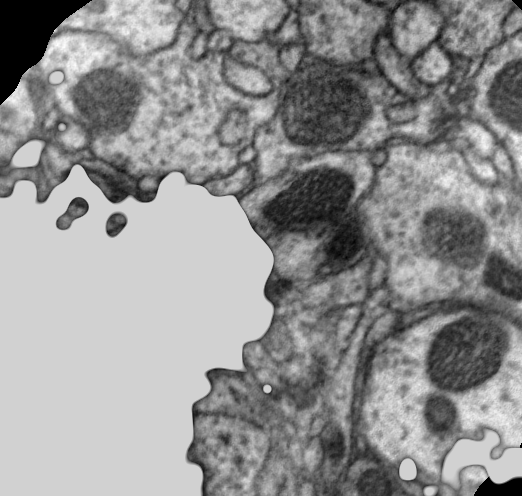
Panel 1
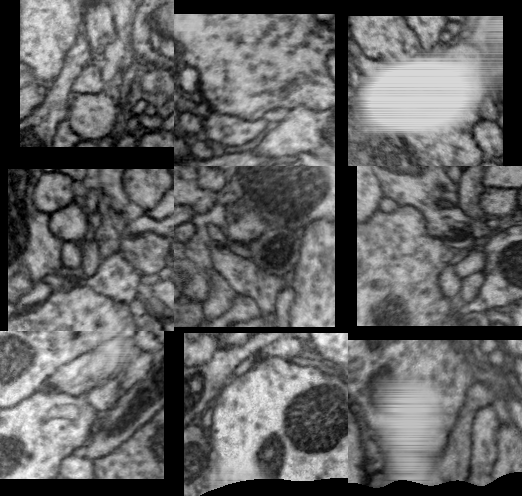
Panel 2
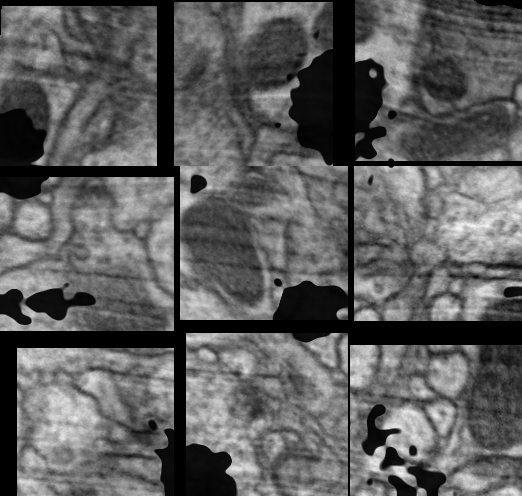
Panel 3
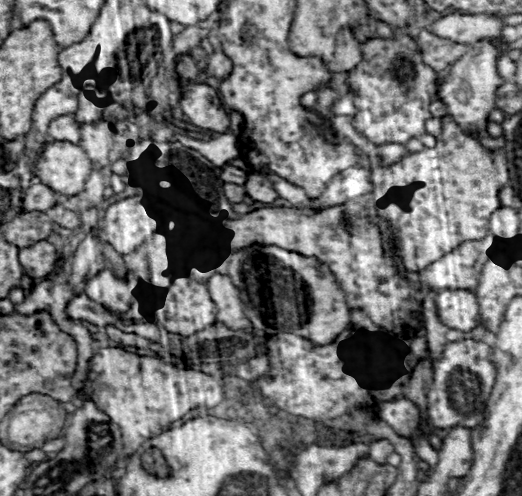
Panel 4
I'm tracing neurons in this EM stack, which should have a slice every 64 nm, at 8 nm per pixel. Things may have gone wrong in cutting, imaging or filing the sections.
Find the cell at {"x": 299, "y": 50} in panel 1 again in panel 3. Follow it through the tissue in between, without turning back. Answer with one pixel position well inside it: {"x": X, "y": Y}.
{"x": 111, "y": 360}

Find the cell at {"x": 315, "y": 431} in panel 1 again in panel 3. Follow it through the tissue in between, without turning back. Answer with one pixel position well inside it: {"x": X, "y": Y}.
{"x": 433, "y": 178}

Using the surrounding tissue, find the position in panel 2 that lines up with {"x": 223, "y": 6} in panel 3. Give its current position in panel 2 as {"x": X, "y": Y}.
{"x": 383, "y": 456}

